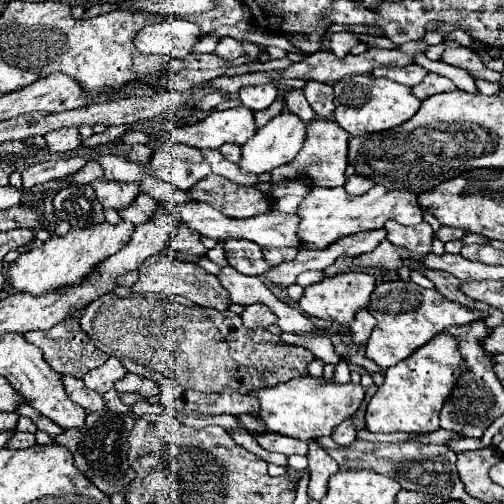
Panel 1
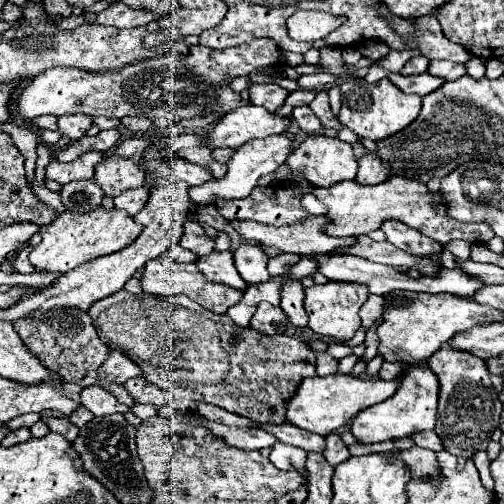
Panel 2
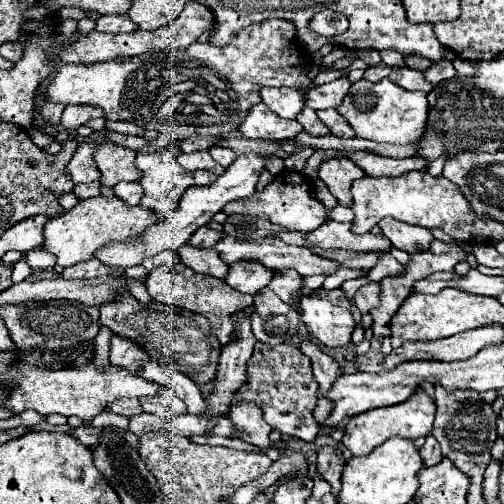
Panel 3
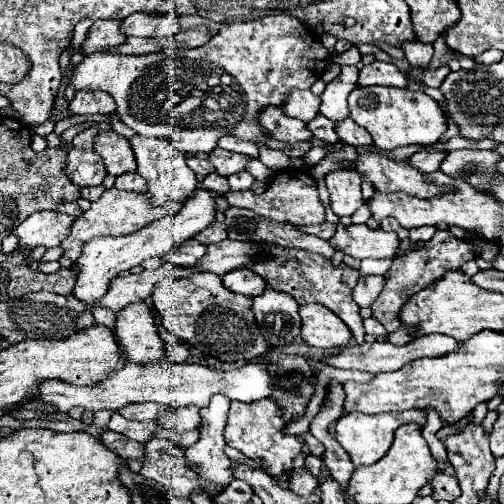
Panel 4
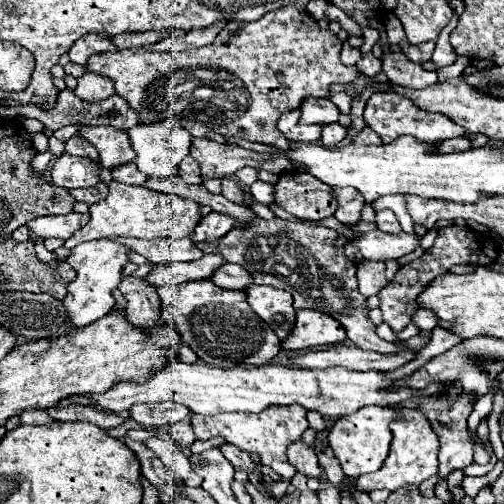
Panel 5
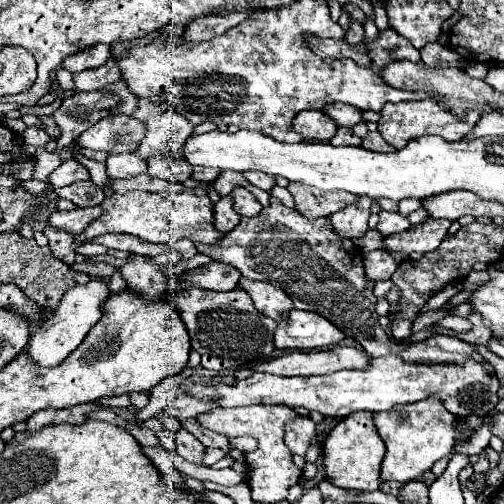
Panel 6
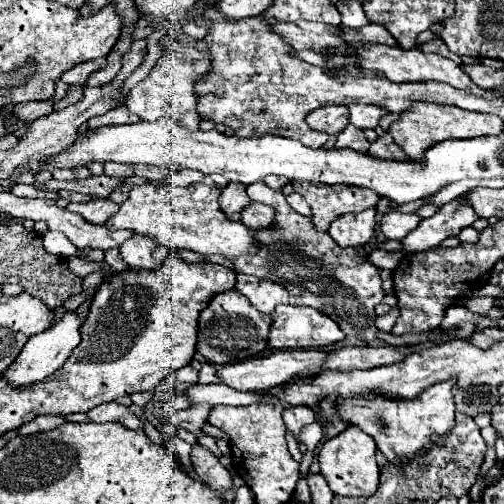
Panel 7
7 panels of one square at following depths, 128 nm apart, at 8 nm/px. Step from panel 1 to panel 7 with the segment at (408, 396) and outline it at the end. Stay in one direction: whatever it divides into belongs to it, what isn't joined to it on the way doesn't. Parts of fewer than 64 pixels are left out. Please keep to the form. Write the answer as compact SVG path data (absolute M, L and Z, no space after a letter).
M348 426L338 436L326 440L318 452L320 472L328 480L328 486L338 496L372 496L378 488L380 468L376 464L376 442L360 428Z

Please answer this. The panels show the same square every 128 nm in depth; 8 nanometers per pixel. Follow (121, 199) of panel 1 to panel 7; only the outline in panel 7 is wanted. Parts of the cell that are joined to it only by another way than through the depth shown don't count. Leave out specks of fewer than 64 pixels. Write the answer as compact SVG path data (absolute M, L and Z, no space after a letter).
M122 104L118 108L108 110L102 116L96 116L96 118L88 120L88 128L96 130L96 128L102 128L102 126L118 126L118 124L128 124L128 122L138 122L138 120L140 118L136 114L132 114L132 112L128 112L128 108Z

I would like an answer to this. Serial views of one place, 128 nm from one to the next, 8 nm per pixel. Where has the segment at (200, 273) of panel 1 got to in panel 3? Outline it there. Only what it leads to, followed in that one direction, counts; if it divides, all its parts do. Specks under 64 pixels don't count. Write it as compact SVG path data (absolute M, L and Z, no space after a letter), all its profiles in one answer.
M162 264L162 266L154 268L154 270L150 270L146 280L144 280L144 286L146 286L148 294L154 300L158 300L158 302L166 302L166 304L172 304L176 308L186 308L190 312L204 314L210 320L214 336L220 340L220 344L226 344L232 338L230 314L236 312L236 310L242 310L242 308L246 308L250 304L254 304L252 296L236 292L224 280L192 272L192 268L188 268L186 264L174 264L174 266Z

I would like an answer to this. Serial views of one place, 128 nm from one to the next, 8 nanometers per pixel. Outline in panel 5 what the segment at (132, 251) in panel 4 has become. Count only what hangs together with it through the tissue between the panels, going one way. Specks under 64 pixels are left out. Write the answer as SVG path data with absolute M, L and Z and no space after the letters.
M110 238L82 242L72 250L68 264L76 270L78 276L74 282L68 284L68 294L64 298L64 304L66 304L68 316L74 326L82 328L86 324L92 324L112 310L112 306L114 306L112 290L118 288L118 284L122 280L122 270L130 262L128 252L132 252L132 250L128 250L126 246L122 246Z

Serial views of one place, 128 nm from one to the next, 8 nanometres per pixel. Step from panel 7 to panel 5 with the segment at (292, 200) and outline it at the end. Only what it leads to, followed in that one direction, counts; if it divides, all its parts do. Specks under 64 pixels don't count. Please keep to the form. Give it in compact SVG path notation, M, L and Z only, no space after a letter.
M256 180L252 186L250 186L250 194L262 202L262 204L272 204L274 202L274 186L272 184L266 184L262 180Z

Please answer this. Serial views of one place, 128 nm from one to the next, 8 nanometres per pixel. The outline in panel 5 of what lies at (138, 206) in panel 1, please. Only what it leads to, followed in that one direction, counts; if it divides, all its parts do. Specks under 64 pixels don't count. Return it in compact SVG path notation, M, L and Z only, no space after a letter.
M134 162L114 168L114 170L112 170L112 176L114 176L114 180L118 180L118 182L124 182L124 184L136 184L136 186L142 186L142 184L148 180L144 174L138 172L138 168L136 168Z

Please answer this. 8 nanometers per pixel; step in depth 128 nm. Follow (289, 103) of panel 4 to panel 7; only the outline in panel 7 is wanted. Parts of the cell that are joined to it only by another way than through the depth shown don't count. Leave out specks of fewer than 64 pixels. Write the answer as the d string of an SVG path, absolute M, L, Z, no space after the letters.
M348 104L348 120L356 128L376 128L380 116L386 114L386 110L376 108L376 106L366 106L366 104Z

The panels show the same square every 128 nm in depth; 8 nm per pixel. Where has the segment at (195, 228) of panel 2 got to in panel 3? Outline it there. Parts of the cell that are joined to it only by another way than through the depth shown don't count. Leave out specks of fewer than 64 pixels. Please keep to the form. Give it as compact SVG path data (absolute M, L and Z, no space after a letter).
M204 226L204 228L198 228L198 230L190 236L188 246L194 246L194 248L214 248L218 240L220 240L220 232L212 230L210 226Z

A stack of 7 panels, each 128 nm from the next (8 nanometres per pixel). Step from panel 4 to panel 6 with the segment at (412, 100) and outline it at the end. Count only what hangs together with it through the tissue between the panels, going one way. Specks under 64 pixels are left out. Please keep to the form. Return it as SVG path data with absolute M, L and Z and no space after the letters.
M424 98L420 102L396 102L396 104L386 104L380 110L380 120L378 120L378 132L384 136L384 140L388 144L392 144L396 150L404 148L404 144L408 144L408 140L424 136L424 134L434 134L440 136L448 142L452 140L462 140L462 136L466 136L474 124L480 120L480 112L474 112L474 118L468 120L458 120L454 118L446 108L440 108L432 98Z

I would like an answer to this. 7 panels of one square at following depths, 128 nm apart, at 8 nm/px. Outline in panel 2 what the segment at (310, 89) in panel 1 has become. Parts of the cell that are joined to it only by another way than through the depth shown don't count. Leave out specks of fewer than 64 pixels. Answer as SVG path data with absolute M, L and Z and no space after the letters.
M320 90L316 92L316 100L312 100L310 104L312 112L320 118L324 128L332 128L332 130L340 130L340 122L334 118L332 110L330 110L330 100L328 100L328 92Z

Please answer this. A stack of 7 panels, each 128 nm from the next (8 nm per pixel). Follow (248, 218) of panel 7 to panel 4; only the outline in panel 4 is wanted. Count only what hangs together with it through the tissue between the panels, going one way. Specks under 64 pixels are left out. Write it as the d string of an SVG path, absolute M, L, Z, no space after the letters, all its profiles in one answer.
M214 172L214 174L208 174L208 176L202 180L202 188L214 190L214 192L220 192L220 194L226 194L226 192L228 192L228 180L226 180L224 176L218 176L218 174Z

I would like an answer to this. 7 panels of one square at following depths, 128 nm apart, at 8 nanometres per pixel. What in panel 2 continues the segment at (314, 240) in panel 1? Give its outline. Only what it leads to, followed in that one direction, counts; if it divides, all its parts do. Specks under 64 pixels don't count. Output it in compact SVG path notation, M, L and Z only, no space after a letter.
M392 176L390 180L376 186L360 186L354 180L332 184L330 188L314 188L314 196L328 206L328 224L324 224L324 234L328 236L360 236L372 230L378 230L384 220L400 220L410 228L424 232L424 236L446 244L448 240L460 238L472 244L482 244L494 238L494 232L488 224L462 224L446 216L440 194L428 194L428 188L416 180L404 176Z

